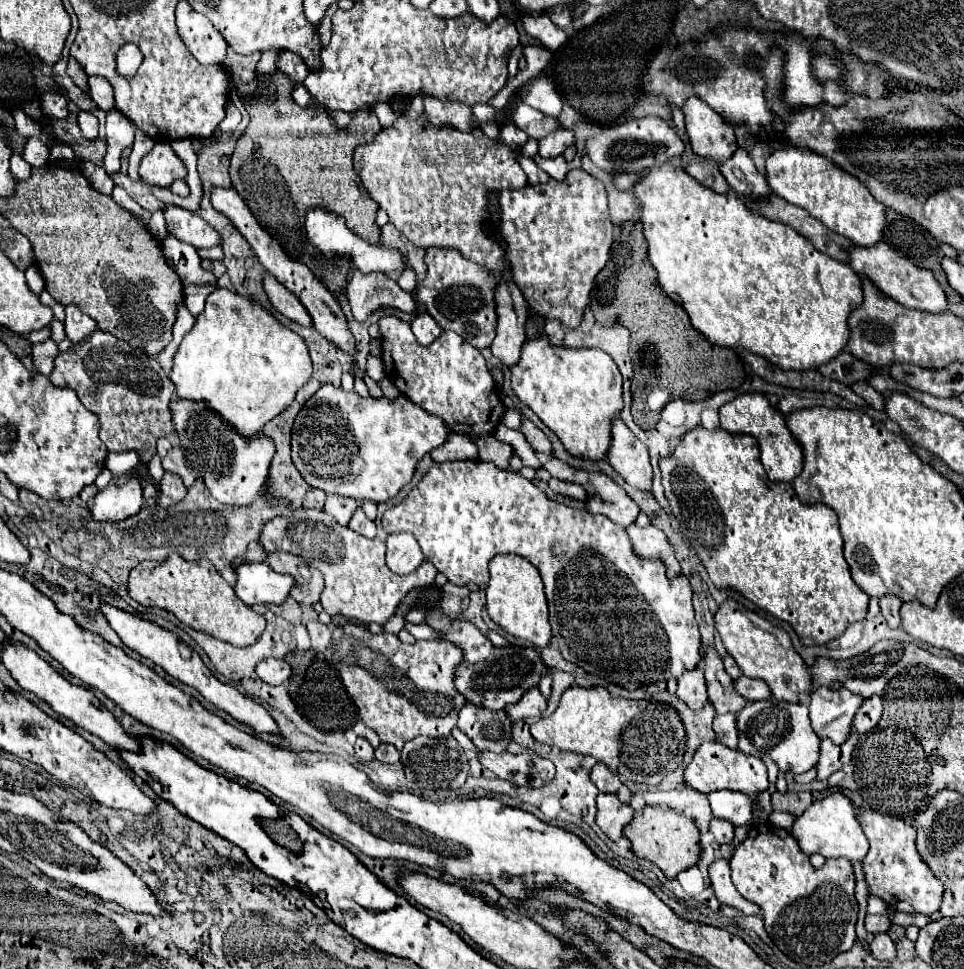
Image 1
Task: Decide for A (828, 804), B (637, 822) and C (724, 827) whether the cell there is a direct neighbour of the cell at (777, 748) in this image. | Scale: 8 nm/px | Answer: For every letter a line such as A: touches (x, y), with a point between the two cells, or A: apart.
A: apart
B: apart
C: apart

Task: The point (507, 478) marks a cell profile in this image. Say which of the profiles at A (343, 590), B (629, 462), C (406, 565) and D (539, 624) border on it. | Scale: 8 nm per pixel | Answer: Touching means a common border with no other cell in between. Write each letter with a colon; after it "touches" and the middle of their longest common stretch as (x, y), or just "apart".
A: touches (432, 563)
B: apart
C: touches (413, 537)
D: touches (539, 575)

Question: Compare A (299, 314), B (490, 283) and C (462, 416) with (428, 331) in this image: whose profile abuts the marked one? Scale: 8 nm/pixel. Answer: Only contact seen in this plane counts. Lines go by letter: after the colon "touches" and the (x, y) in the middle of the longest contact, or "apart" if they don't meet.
A: apart
B: touches (433, 319)
C: touches (418, 341)

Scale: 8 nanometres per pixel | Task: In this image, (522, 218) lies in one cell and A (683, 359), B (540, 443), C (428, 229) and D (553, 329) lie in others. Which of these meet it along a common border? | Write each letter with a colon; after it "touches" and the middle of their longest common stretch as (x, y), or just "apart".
A: touches (599, 272)
B: apart
C: touches (503, 259)
D: touches (557, 321)

